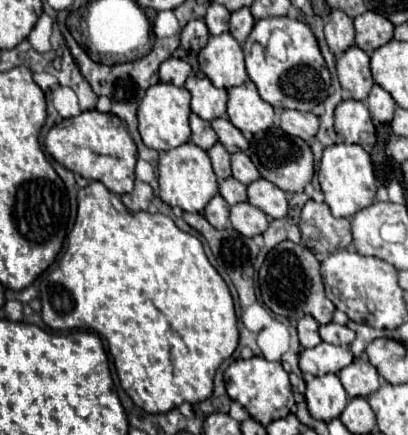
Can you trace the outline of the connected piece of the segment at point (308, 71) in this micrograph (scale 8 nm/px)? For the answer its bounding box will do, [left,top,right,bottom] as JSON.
[243,17,331,111]

